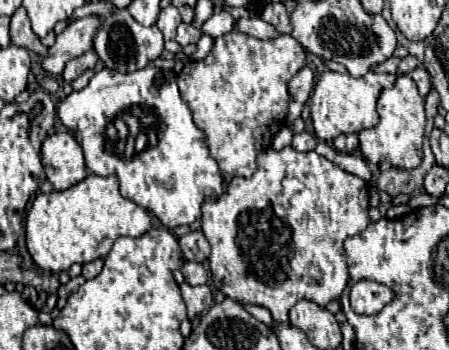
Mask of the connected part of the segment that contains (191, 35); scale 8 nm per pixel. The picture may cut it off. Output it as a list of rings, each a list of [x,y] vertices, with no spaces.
[[[182,23],[182,25],[178,27],[178,37],[176,37],[176,41],[178,41],[182,47],[186,47],[188,43],[198,43],[200,37],[202,37],[200,29],[196,29],[196,27],[190,25],[190,23]]]

